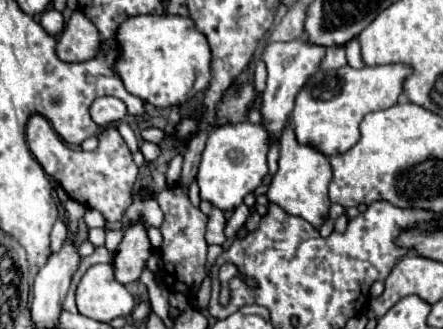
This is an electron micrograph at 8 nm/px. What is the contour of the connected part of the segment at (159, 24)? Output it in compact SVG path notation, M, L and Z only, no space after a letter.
M131 16L121 22L115 38L101 44L101 50L119 50L113 70L123 80L125 90L159 108L187 102L195 94L195 78L197 92L205 90L211 80L209 44L187 16Z

